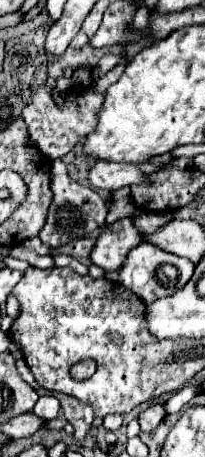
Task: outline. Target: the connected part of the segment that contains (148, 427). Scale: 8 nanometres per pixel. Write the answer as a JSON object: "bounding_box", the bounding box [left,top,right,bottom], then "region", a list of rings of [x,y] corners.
{"bounding_box":[139,401,165,431],"region":[[[163,401],[155,403],[155,405],[149,405],[145,411],[141,411],[139,415],[139,423],[141,423],[141,429],[143,431],[153,431],[161,419],[165,417],[165,411],[163,411]]]}

